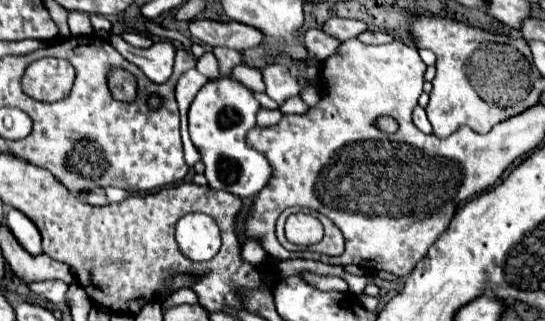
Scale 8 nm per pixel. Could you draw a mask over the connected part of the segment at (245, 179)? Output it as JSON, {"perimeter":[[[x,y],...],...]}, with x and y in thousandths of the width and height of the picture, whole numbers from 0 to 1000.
{"perimeter":[[[426,246],[382,252],[349,327],[349,427],[356,458],[367,470],[371,508],[378,514],[382,576],[393,589],[418,595],[433,614],[466,614],[495,558],[495,514],[488,489],[459,464],[448,439],[451,414],[470,389],[470,352],[477,327],[466,290]]]}

